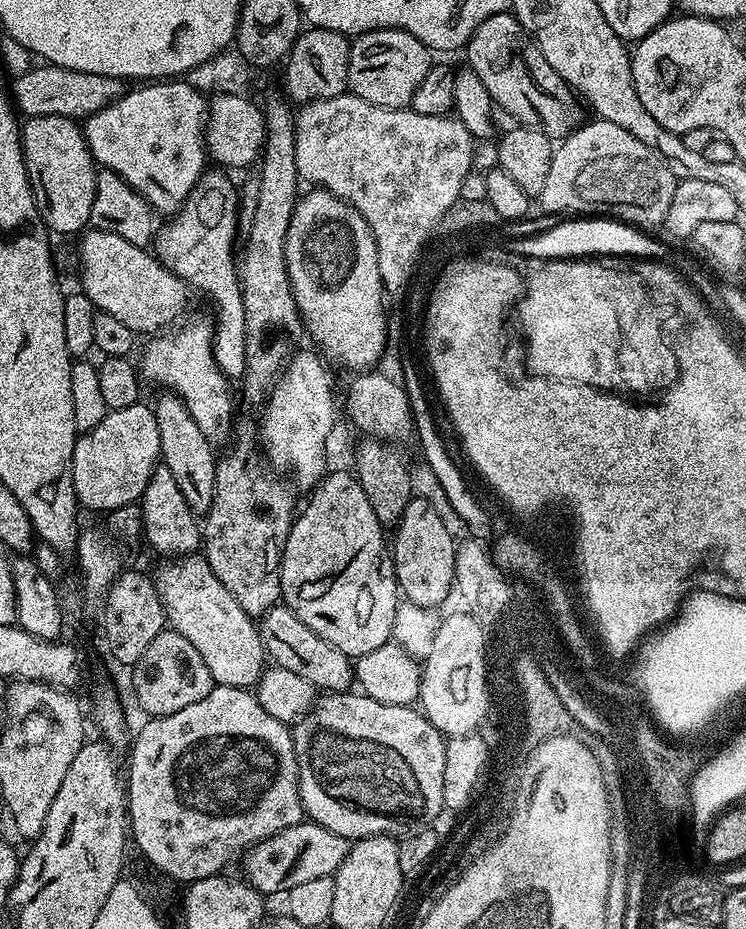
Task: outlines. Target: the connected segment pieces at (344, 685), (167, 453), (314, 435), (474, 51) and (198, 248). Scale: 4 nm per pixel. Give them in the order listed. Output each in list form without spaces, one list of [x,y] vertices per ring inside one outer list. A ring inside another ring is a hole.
[[[278,603],[265,616],[259,617],[258,627],[265,653],[275,667],[298,674],[324,694],[347,692],[353,687],[353,657],[342,654],[338,646],[330,646],[326,638],[314,634],[314,630],[310,630],[310,626],[306,626],[306,622],[302,622],[302,618],[298,618],[287,604]]]
[[[167,390],[159,394],[161,396],[154,403],[154,411],[158,422],[158,442],[163,467],[168,468],[170,474],[174,474],[174,482],[178,482],[193,512],[206,513],[210,510],[210,502],[214,502],[217,449],[206,438],[206,434],[198,430],[198,422],[194,422],[190,410],[186,410],[186,402],[182,402],[182,398]]]
[[[297,351],[284,369],[282,378],[273,384],[262,408],[264,425],[259,425],[258,440],[267,463],[273,469],[291,474],[301,489],[304,487],[305,490],[311,490],[320,483],[326,472],[324,459],[328,456],[328,439],[336,424],[338,400],[332,397],[332,376],[327,368],[329,365],[320,364],[321,357],[315,351],[304,351]]]
[[[511,11],[499,12],[482,22],[468,39],[467,67],[482,80],[489,96],[520,126],[539,126],[549,138],[563,138],[581,123],[580,108],[572,101],[573,89],[546,62],[542,50],[531,39]]]
[[[205,171],[196,183],[196,188],[184,202],[184,207],[171,217],[168,225],[157,231],[154,241],[154,255],[164,267],[182,278],[189,289],[205,292],[216,303],[216,320],[213,323],[212,349],[214,358],[224,376],[230,380],[241,379],[246,364],[246,318],[242,306],[243,290],[238,271],[238,248],[236,252],[236,188],[223,171]]]

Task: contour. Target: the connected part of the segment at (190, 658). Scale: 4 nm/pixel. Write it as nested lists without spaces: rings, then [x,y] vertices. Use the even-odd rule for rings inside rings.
[[[165,630],[150,642],[142,658],[131,665],[132,672],[132,692],[136,695],[136,700],[140,703],[140,708],[149,717],[165,716],[174,714],[178,710],[183,710],[185,706],[190,706],[190,702],[202,702],[206,694],[214,686],[210,670],[206,670],[206,662],[202,662],[202,654],[182,638],[182,634]]]

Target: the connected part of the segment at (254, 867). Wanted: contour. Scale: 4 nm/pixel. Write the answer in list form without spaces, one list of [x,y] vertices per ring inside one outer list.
[[[301,822],[252,845],[243,857],[244,868],[248,871],[247,883],[257,892],[280,892],[286,894],[301,882],[310,882],[310,878],[333,877],[348,853],[350,842],[342,834],[334,834],[334,830],[326,830],[326,826]]]

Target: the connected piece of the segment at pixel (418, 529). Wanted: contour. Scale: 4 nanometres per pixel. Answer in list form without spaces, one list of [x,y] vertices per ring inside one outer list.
[[[413,498],[402,510],[402,518],[395,525],[396,541],[390,544],[392,567],[396,570],[396,583],[403,599],[410,604],[426,609],[435,609],[453,591],[456,565],[457,541],[452,541],[452,532],[444,516],[428,500]]]

